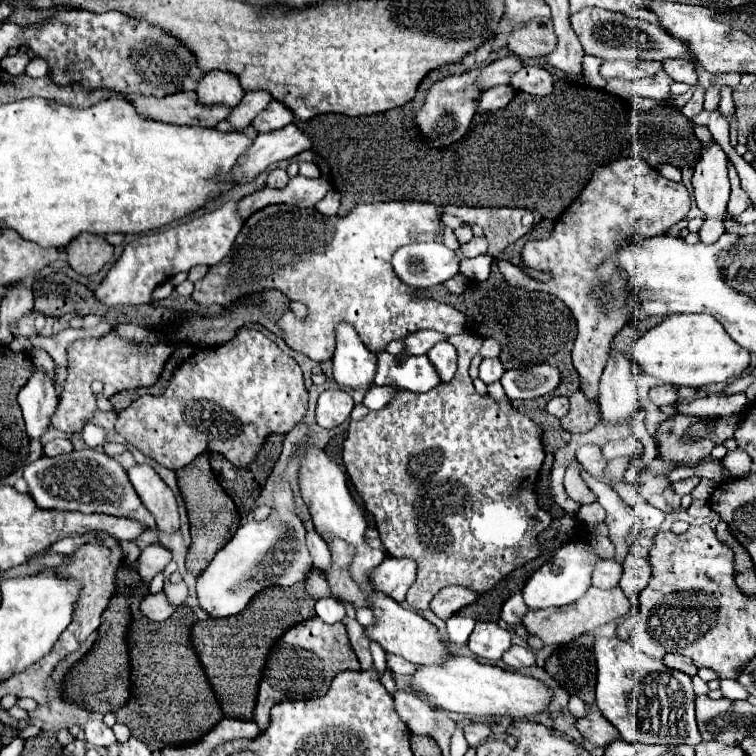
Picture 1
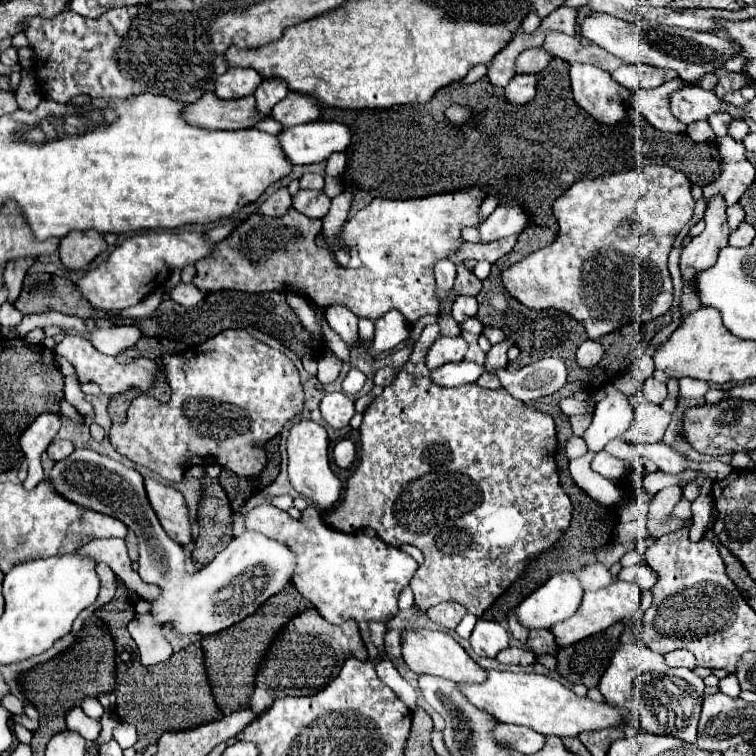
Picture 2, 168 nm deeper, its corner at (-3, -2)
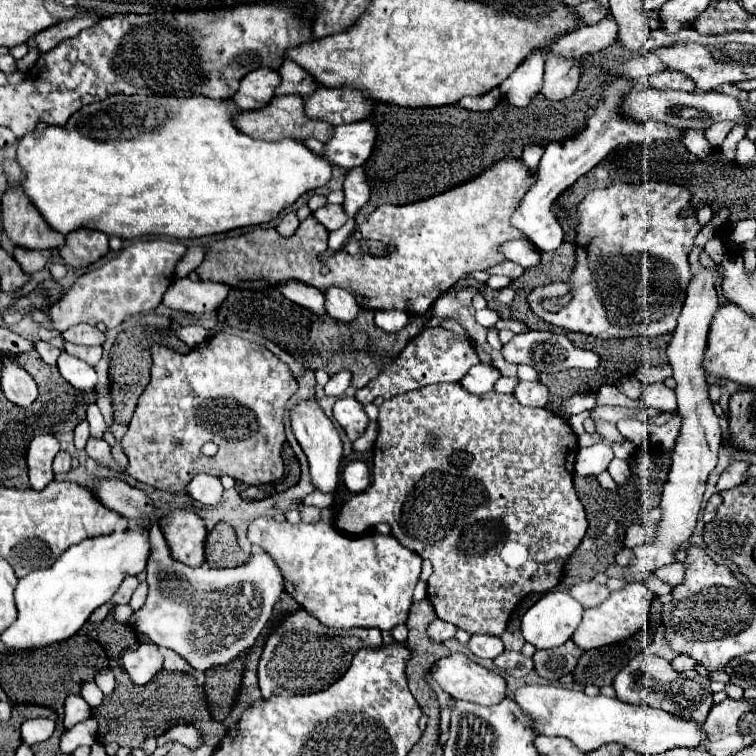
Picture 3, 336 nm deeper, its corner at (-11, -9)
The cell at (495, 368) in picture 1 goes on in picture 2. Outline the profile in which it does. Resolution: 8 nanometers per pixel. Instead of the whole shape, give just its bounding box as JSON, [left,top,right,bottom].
[485,340,513,372]

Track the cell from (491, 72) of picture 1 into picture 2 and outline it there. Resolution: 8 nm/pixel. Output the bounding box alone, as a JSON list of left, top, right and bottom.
[517,46,551,74]

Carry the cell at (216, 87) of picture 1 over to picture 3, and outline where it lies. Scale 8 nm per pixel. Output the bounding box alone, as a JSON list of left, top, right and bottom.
[233,67,279,111]

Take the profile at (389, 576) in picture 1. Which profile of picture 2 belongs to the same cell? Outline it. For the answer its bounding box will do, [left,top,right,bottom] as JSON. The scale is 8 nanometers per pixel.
[245,504,419,624]

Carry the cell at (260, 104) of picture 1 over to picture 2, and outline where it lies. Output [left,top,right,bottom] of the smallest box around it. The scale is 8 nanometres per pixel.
[255,80,289,114]

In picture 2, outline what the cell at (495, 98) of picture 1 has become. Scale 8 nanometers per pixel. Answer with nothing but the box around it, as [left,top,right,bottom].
[505,74,541,104]

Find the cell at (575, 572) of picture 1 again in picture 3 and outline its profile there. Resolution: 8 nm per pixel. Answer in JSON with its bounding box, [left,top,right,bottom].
[521,591,583,649]

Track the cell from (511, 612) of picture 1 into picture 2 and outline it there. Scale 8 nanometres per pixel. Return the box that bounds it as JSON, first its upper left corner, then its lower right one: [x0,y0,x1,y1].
[509,612,529,644]

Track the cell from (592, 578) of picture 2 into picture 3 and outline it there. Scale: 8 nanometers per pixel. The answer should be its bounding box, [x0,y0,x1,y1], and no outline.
[569,581,609,607]

